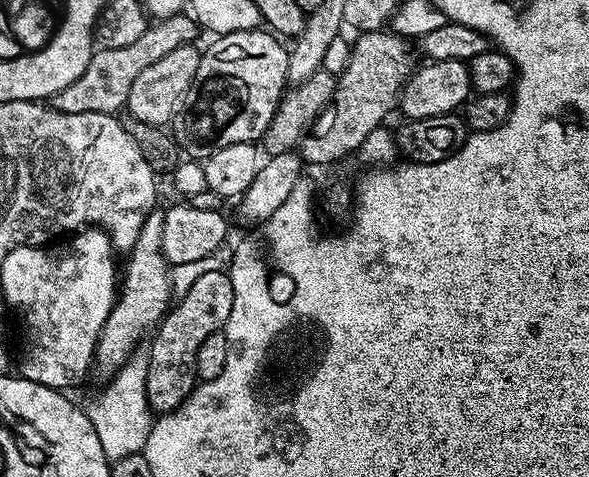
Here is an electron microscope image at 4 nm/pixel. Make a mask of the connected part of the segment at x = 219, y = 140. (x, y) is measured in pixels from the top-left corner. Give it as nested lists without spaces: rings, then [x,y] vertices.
[[[270,30],[238,31],[220,35],[210,41],[212,43],[208,45],[207,51],[205,47],[199,56],[197,73],[193,73],[193,81],[185,93],[183,104],[175,112],[175,118],[169,124],[180,152],[195,161],[209,158],[213,153],[217,153],[217,149],[225,149],[225,145],[262,140],[263,133],[272,120],[276,108],[279,107],[279,101],[289,83],[288,48],[282,47],[279,44],[282,42]]]

